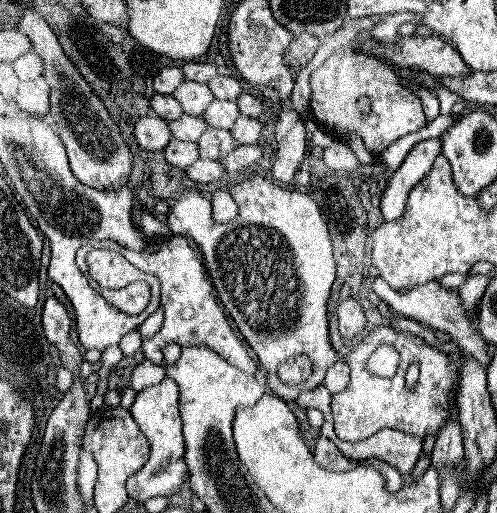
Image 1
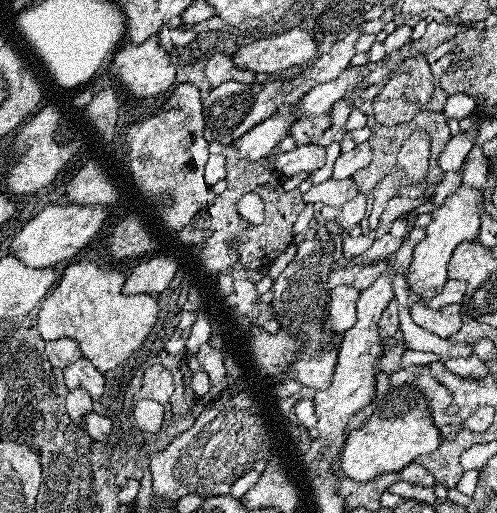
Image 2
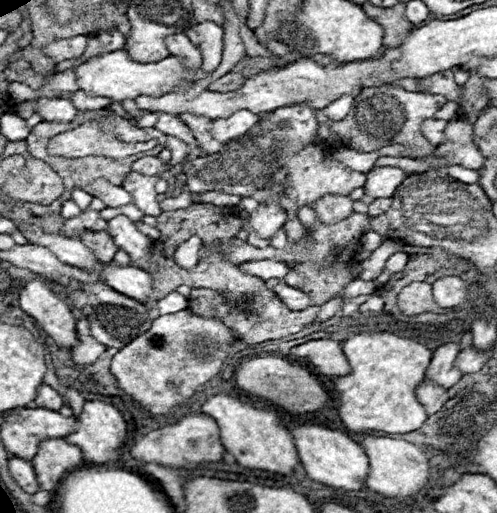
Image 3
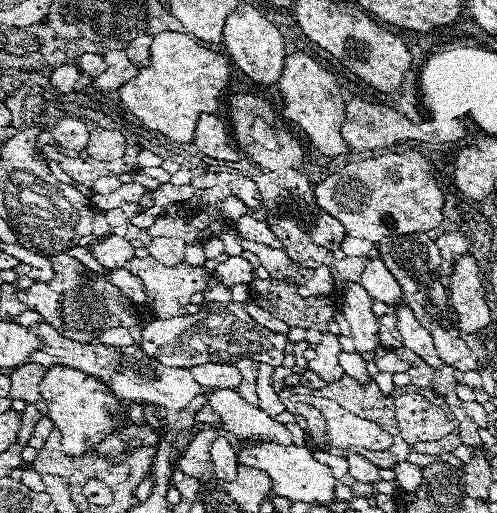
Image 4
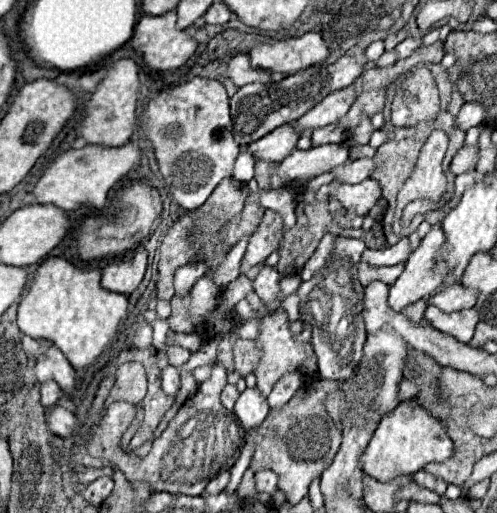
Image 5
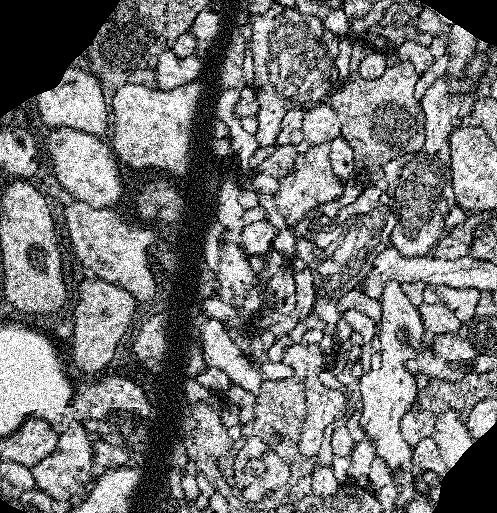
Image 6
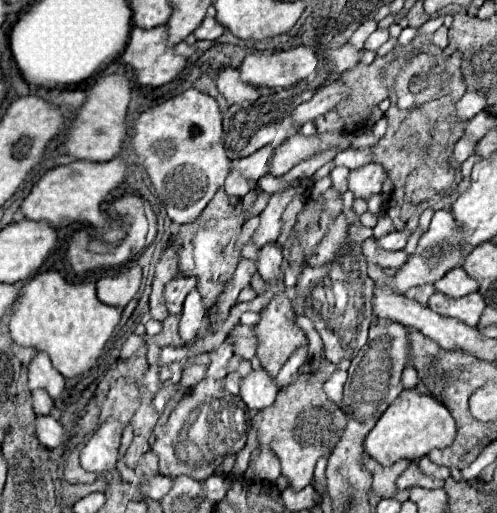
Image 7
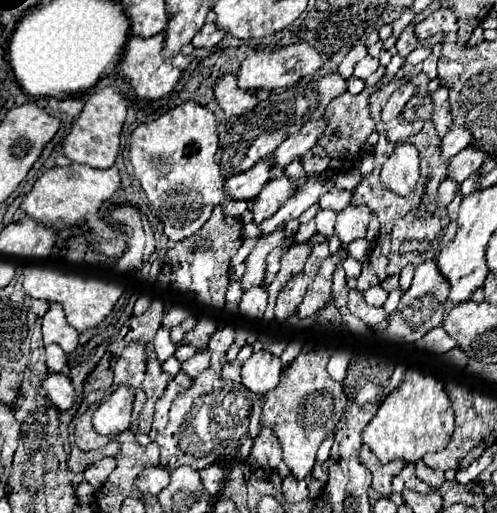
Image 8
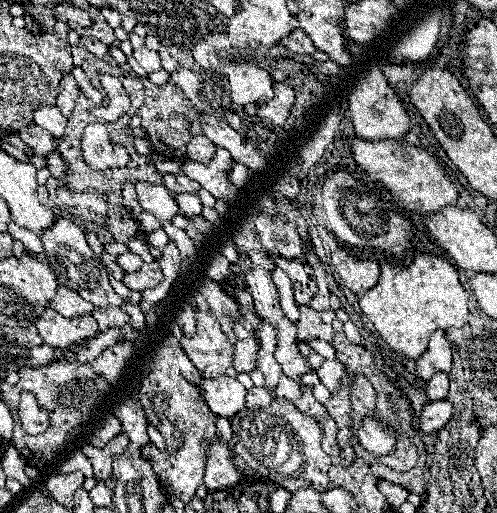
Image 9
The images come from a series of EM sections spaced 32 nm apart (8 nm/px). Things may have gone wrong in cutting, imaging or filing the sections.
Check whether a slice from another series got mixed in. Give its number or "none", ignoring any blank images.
1

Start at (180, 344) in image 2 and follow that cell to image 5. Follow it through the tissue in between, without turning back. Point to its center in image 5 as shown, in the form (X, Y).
(144, 336)

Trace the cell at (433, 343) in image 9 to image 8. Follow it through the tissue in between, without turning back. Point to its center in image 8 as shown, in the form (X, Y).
(56, 330)

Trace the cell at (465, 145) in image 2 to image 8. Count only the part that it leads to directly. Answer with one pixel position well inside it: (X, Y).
(449, 189)

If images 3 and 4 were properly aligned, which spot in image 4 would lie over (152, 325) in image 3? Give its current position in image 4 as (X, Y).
(383, 238)

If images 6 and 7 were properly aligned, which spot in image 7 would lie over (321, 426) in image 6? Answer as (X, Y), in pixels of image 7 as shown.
(442, 149)

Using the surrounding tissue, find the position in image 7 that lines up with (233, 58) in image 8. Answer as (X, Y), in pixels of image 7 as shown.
(233, 54)

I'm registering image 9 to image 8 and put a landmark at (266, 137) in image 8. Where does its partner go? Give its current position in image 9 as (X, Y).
(248, 151)

